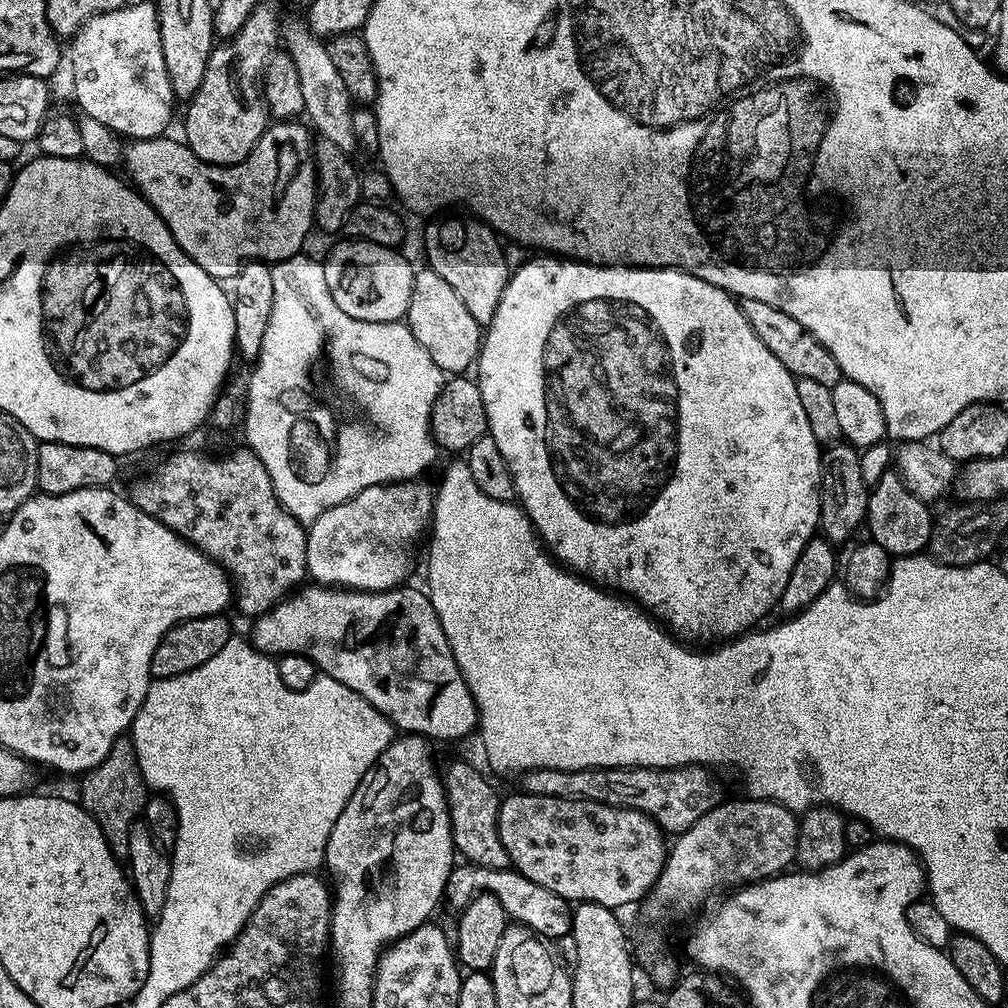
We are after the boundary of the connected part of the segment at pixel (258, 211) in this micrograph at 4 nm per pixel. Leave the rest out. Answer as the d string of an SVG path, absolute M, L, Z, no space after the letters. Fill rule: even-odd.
M273 123L243 162L227 166L202 162L188 149L187 143L179 139L168 139L133 140L125 143L122 148L122 164L123 167L128 167L128 172L132 175L131 183L135 191L164 219L164 225L181 250L195 264L202 266L206 274L224 282L235 276L240 265L249 260L288 260L303 249L300 247L303 246L308 231L313 231L316 218L314 136L307 123Z

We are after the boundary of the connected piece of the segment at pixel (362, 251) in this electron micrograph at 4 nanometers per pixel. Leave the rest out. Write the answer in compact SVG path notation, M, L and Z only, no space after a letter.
M348 238L345 241L345 244L338 245L329 254L328 260L323 261L326 286L330 290L334 302L338 302L338 310L342 310L342 314L362 322L403 321L408 315L410 290L414 290L414 278L416 277L411 262L403 256L403 251L395 248L383 248L377 244L355 238Z

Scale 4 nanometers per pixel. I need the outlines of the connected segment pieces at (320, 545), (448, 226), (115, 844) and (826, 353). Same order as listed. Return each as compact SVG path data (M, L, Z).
M423 479L402 480L395 484L379 484L378 486L370 486L364 488L358 494L354 494L349 500L343 500L338 506L334 506L330 510L323 512L319 518L311 521L308 533L308 576L317 584L325 586L335 586L341 590L355 590L358 592L385 592L388 588L394 588L405 583L404 580L408 576L408 571L412 568L412 555L416 552L416 539L420 535L425 535L426 529L429 527L432 510L434 507L434 492L430 487L427 488L423 484Z
M467 218L468 220L436 220L424 232L424 252L428 255L427 267L434 270L434 274L439 274L443 280L454 289L454 294L462 298L466 310L474 317L474 322L486 326L494 318L498 310L498 302L508 285L510 266L504 261L504 249L502 240L497 233L492 231L492 227L482 220Z
M121 738L110 746L110 754L98 766L94 766L89 772L83 773L80 784L79 803L92 815L94 822L102 830L110 850L117 858L124 858L128 855L130 846L130 830L137 827L144 811L144 804L147 802L150 789L144 783L144 776L140 773L136 751L131 739Z
M754 298L740 300L739 305L742 314L746 314L746 322L750 322L754 334L758 334L766 350L770 350L770 354L774 354L774 358L778 358L778 362L782 362L782 366L786 366L786 370L790 370L797 380L814 378L814 382L822 382L822 386L832 389L842 379L838 362L834 362L834 354L830 354L830 350L826 350L814 334L806 331L799 322L794 322L790 314L782 314L778 306L757 302Z

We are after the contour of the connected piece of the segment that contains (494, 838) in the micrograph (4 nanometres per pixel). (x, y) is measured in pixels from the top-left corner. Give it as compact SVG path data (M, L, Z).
M456 760L448 769L443 769L442 783L444 796L448 800L448 813L452 827L452 846L460 852L465 861L477 864L479 868L502 870L508 868L510 861L506 854L506 846L502 846L502 838L498 834L498 814L501 797L496 796L492 784L472 764L464 760Z

